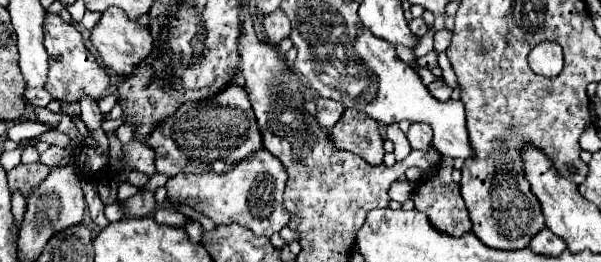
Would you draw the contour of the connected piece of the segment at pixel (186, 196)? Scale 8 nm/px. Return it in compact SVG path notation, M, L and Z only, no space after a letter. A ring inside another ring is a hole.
M258 149L244 161L236 163L230 173L180 173L166 181L168 201L172 205L188 205L194 211L210 217L216 225L244 225L258 237L272 237L288 225L288 213L282 205L286 171L280 161L266 149Z

